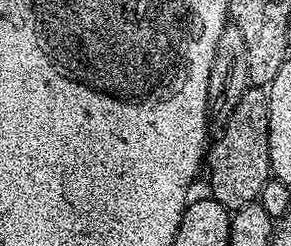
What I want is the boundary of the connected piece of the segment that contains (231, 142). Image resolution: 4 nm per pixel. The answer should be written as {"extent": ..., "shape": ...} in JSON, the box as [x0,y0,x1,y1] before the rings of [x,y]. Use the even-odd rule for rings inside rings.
{"extent":[205,86,272,210],"shape":[[[248,86],[245,94],[241,94],[241,102],[237,102],[233,114],[229,114],[218,132],[219,137],[210,141],[205,153],[205,179],[211,186],[212,197],[228,210],[256,203],[261,186],[272,179],[267,92],[259,86]]]}

